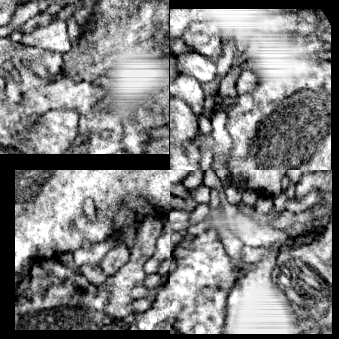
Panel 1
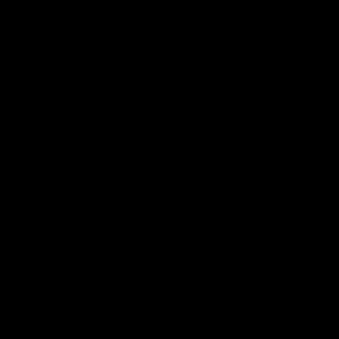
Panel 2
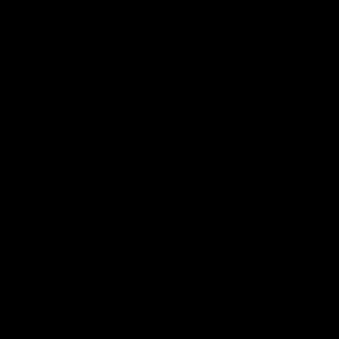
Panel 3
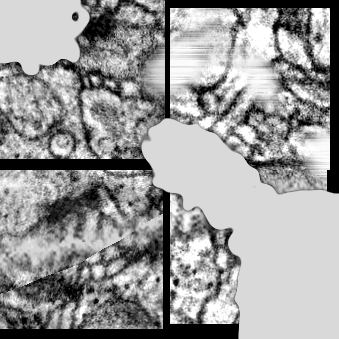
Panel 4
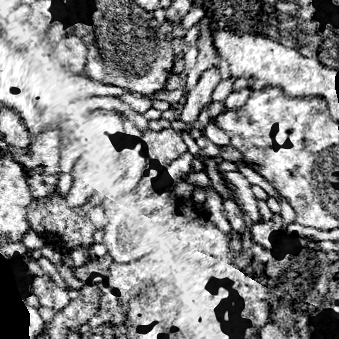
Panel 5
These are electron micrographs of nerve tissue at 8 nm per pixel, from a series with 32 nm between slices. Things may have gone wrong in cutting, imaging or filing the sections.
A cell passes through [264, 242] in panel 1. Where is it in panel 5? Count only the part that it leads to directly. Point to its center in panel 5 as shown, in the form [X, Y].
[200, 96]

